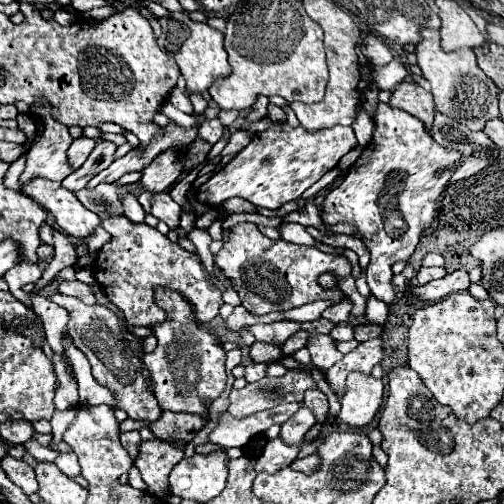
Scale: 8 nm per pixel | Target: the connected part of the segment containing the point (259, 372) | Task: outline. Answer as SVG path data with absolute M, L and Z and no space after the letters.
M256 362L248 364L246 366L246 374L244 374L246 382L258 382L258 380L262 380L266 376L266 368L268 368L266 364L256 364Z

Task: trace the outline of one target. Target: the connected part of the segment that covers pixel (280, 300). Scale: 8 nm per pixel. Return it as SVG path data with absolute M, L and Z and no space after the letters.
M236 224L230 228L228 242L224 242L222 250L214 256L216 266L224 272L224 276L232 282L238 292L242 306L250 314L268 314L268 312L284 312L314 300L340 300L342 292L338 288L326 292L318 284L318 276L322 272L332 272L338 276L348 276L352 266L348 258L338 254L326 254L316 250L314 246L290 244L284 240L270 240L260 234L256 224Z

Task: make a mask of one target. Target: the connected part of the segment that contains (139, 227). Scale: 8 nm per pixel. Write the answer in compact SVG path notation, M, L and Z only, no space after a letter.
M124 216L104 220L104 228L112 234L112 240L98 252L92 270L108 300L118 304L130 326L154 326L166 320L166 314L154 302L154 286L180 292L192 304L200 324L210 322L218 314L218 308L224 304L222 292L208 276L200 256L186 252L178 242L170 242L148 224L130 224Z

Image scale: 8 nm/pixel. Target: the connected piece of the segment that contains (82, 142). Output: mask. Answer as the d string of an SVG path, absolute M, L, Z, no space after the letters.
M80 136L76 138L70 148L68 148L68 160L70 160L70 166L76 170L80 168L82 162L86 162L88 154L94 150L94 146L98 144L96 138L86 138L86 136Z

